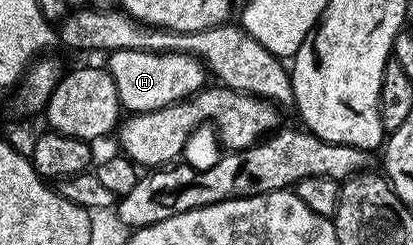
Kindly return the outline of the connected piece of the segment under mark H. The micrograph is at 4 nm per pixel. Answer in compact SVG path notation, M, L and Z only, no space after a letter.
M122 49L111 52L107 59L106 70L118 91L120 106L128 113L160 110L195 95L206 83L205 64L186 53Z

